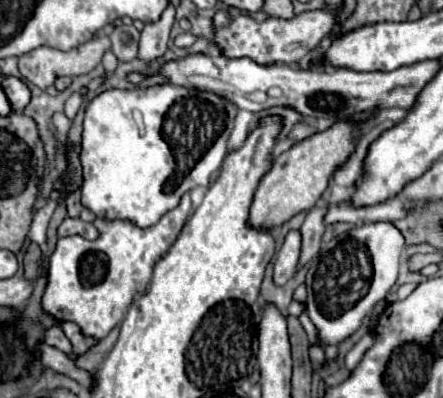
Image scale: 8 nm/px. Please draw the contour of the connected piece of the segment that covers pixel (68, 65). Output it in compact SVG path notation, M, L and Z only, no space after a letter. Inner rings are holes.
M98 36L98 38L88 40L88 42L80 44L78 48L72 48L68 52L62 52L62 50L56 50L56 48L48 48L48 46L40 46L36 50L20 56L18 58L18 68L20 68L20 74L26 80L30 80L38 88L46 90L48 86L54 84L54 80L58 76L78 76L78 74L92 72L100 64L100 60L102 60L102 56L104 56L104 52L108 48L110 48L110 38L108 36Z

